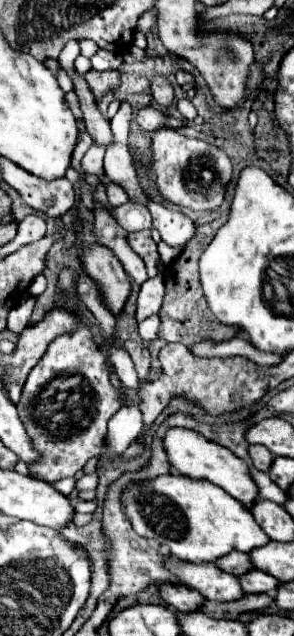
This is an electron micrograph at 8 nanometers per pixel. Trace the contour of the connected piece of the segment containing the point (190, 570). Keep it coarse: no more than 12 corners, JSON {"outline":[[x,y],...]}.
{"outline":[[166,557],[166,569],[204,599],[244,595],[236,577],[214,563]]}

